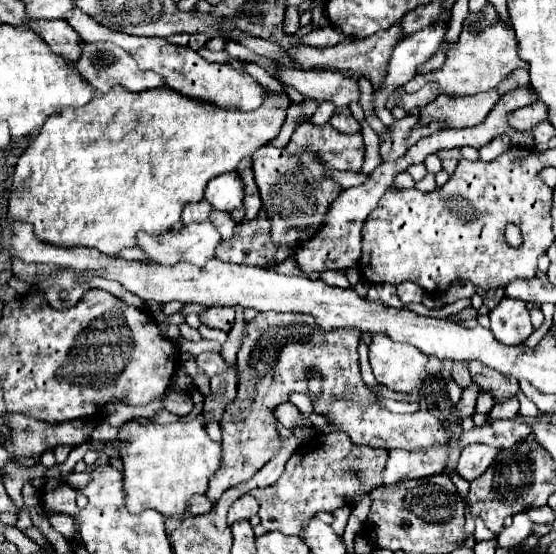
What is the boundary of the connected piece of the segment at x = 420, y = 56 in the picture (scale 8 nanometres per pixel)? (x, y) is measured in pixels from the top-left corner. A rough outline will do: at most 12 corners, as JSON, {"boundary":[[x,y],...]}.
{"boundary":[[447,23],[405,37],[389,61],[375,111],[387,127],[395,123],[385,99],[437,53]]}

